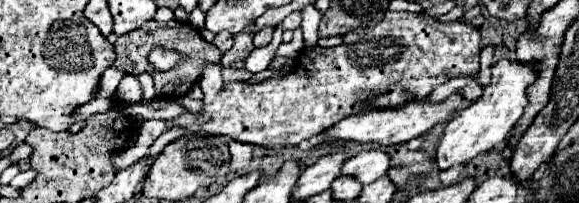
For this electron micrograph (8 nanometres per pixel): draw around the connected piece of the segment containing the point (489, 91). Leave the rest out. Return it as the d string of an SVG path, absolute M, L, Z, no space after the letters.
M502 57L492 65L492 81L484 87L482 97L472 101L466 109L458 111L456 117L452 117L442 133L442 139L436 149L436 165L438 169L450 169L458 163L468 163L482 151L494 149L498 143L508 139L508 133L514 129L516 121L522 117L528 95L526 89L536 81L538 73L536 67L522 61L512 61L508 57Z

